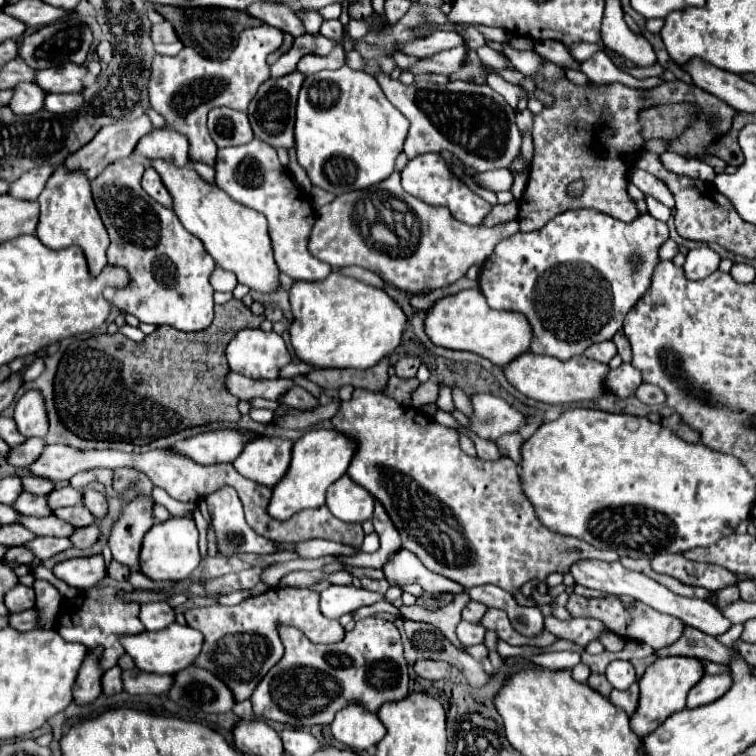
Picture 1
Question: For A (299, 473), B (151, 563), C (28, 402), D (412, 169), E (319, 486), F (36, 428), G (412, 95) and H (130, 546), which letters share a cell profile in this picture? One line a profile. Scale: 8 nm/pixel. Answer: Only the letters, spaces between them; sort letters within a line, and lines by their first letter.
A E
B
C F
D
G
H

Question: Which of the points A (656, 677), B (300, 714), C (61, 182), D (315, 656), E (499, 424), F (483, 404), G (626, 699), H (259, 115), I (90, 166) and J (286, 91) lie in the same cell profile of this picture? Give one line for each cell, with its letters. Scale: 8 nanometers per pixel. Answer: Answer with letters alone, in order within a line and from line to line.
A
B D
C
E F
G
H J
I

